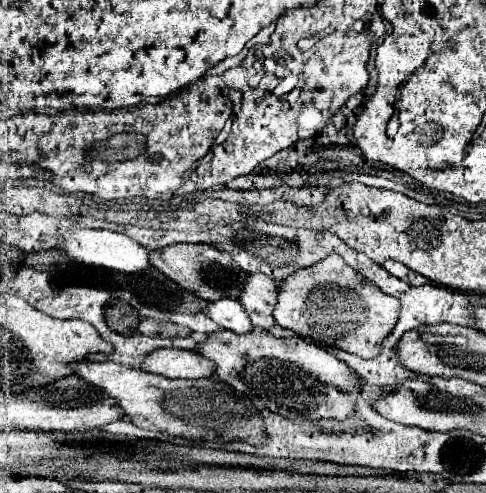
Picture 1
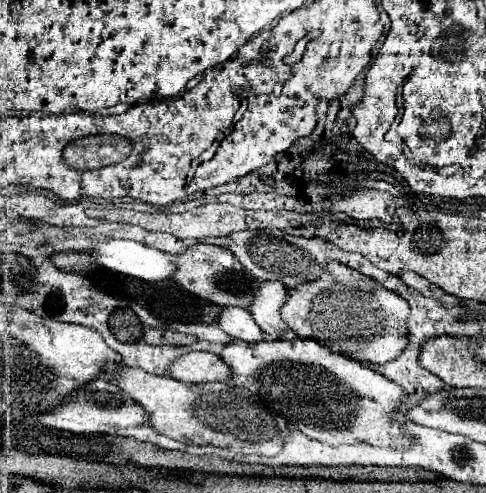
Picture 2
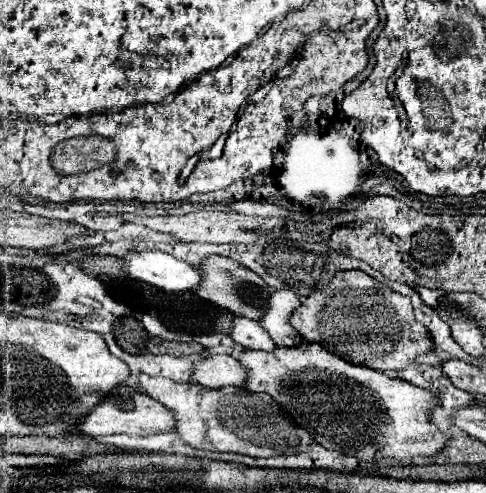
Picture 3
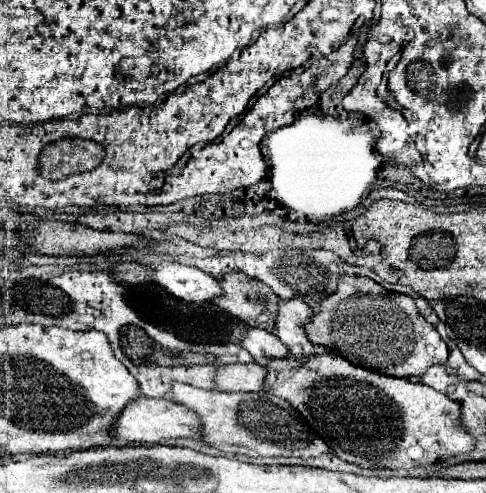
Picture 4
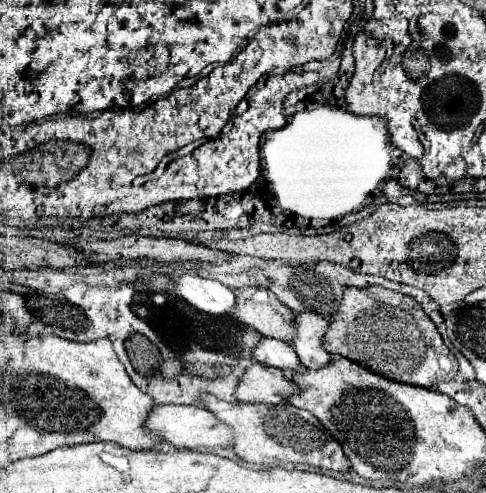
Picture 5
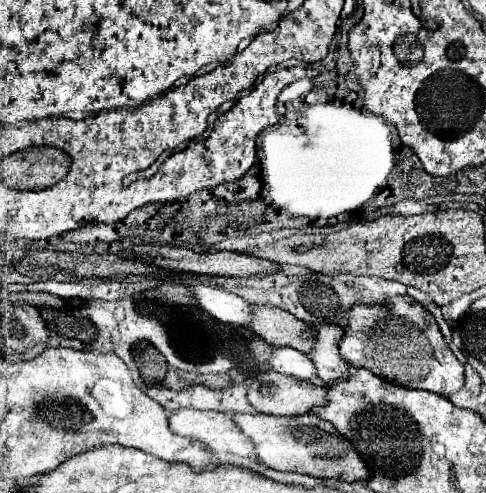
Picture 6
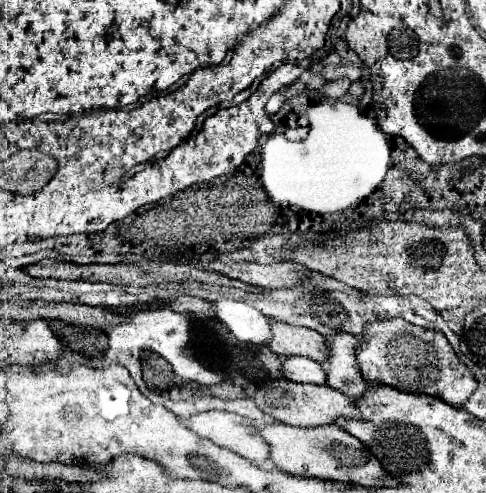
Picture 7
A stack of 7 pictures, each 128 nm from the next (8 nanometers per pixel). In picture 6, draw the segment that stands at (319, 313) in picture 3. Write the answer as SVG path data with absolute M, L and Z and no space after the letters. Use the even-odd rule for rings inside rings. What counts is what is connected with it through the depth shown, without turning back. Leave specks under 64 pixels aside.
M396 296L374 306L356 302L350 308L348 326L338 348L348 364L366 368L392 384L442 396L450 396L464 386L464 366L444 342L434 316L410 296Z

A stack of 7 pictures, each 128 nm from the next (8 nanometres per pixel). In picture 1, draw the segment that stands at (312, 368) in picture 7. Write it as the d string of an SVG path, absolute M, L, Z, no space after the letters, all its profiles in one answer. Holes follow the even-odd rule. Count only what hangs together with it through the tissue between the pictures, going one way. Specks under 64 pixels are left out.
M220 298L216 302L208 302L206 306L206 314L220 326L238 334L250 332L252 330L252 322L246 314L246 310L238 304L238 300L232 298Z

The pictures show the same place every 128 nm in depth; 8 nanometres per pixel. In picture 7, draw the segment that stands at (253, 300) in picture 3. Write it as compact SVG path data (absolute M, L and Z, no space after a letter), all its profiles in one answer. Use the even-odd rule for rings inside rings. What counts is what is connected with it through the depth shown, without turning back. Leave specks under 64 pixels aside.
M268 318L272 328L270 350L278 356L306 356L316 362L324 362L324 336L304 326L292 326Z

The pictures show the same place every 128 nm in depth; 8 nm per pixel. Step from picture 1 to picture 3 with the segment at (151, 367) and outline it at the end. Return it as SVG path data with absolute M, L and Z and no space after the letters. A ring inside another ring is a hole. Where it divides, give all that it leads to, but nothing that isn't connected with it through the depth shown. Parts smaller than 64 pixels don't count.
M210 356L202 358L192 372L192 382L202 384L206 388L222 388L222 386L244 386L246 374L244 366L238 364L232 356Z

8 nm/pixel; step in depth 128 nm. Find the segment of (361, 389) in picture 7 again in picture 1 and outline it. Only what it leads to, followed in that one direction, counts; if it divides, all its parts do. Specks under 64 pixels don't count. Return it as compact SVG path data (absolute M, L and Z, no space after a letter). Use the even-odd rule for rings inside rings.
M248 274L244 282L244 292L240 294L240 304L248 312L254 326L268 330L274 326L274 304L276 304L276 282L266 274Z

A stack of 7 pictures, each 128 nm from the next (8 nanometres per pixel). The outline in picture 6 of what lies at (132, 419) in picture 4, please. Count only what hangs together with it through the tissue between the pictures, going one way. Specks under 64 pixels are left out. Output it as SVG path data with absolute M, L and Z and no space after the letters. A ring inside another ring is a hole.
M196 408L174 410L168 418L170 428L178 436L188 436L204 444L212 452L232 452L238 456L252 456L252 440L236 428L234 420L222 412L204 412Z

